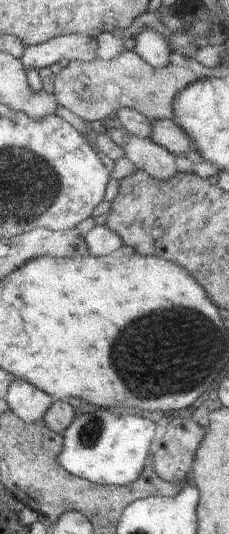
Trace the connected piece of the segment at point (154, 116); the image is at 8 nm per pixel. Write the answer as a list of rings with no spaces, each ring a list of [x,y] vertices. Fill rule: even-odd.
[[[124,49],[121,55],[107,61],[99,58],[90,62],[70,61],[54,76],[52,96],[58,105],[97,127],[121,108],[134,109],[150,120],[171,120],[174,117],[176,95],[199,78],[202,78],[201,75],[194,73],[191,68],[171,63],[154,68],[133,50]]]

